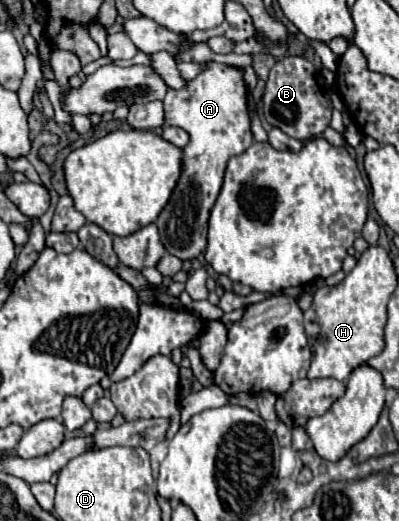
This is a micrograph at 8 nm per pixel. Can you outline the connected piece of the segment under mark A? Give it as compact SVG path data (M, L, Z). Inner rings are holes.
M209 62L207 70L195 80L181 90L169 90L163 100L165 126L179 126L191 136L189 144L183 148L181 180L155 222L163 248L181 262L195 260L207 248L209 212L221 192L227 162L253 144L245 94L247 90L239 68Z

